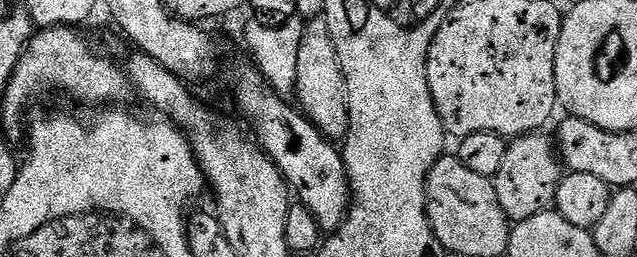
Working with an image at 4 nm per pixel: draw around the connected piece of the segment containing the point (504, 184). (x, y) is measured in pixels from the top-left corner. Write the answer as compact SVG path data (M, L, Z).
M545 134L516 137L509 144L499 174L492 177L499 206L503 206L505 215L510 221L526 220L540 212L548 212L554 207L563 168L559 163L559 152L554 141L550 137L549 141L547 137L541 135Z

